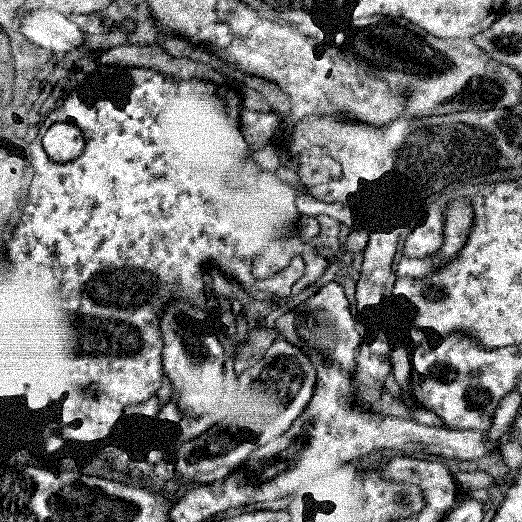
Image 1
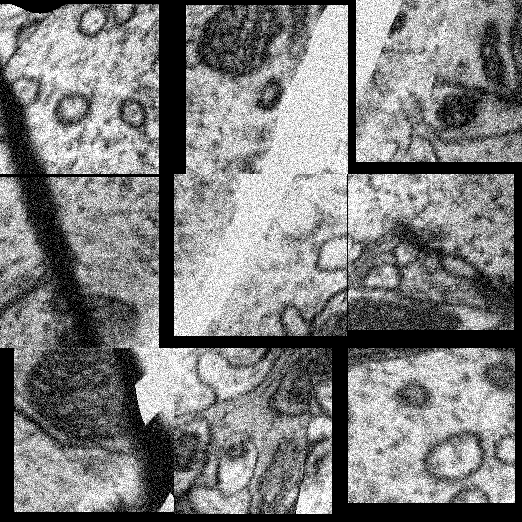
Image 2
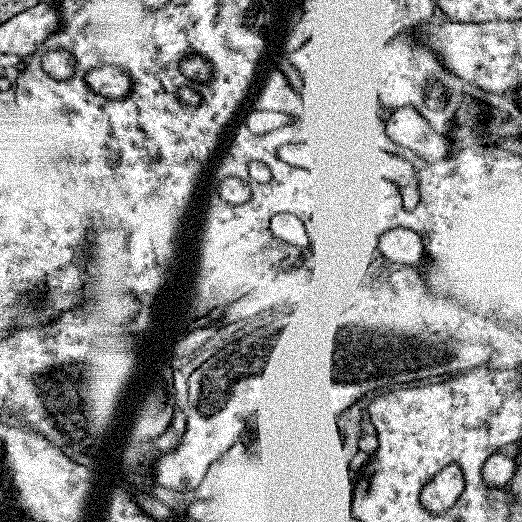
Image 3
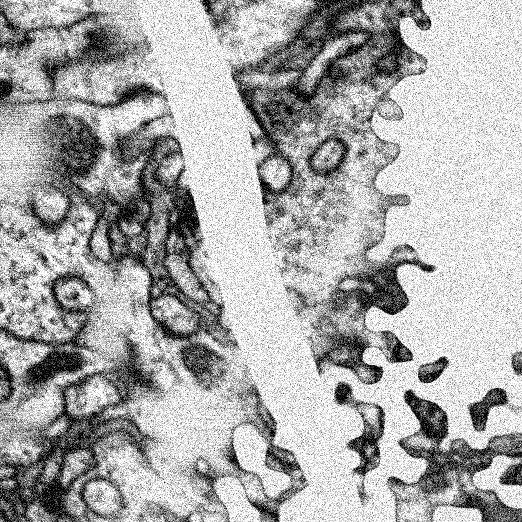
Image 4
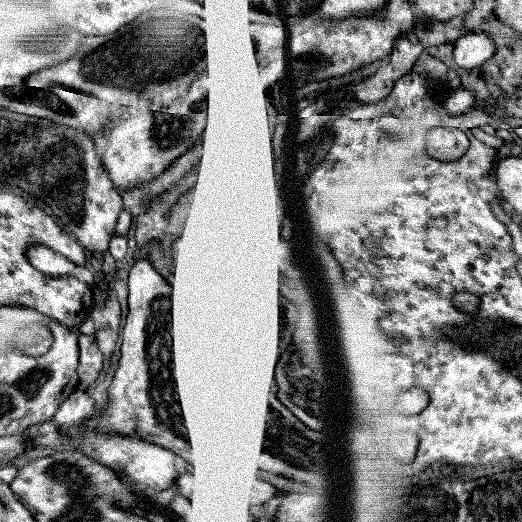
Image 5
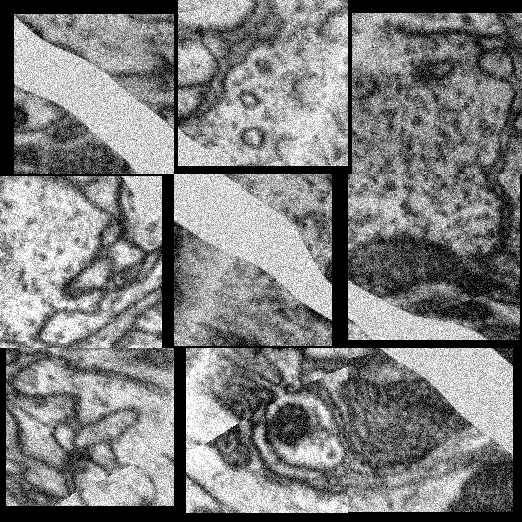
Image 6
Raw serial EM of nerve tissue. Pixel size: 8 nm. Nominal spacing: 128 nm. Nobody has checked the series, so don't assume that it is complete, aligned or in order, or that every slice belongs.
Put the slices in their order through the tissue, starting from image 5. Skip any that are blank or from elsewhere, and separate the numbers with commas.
5, 1, 4, 6, 3, 2

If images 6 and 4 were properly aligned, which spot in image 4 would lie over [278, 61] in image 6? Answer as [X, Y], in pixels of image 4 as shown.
[287, 79]

